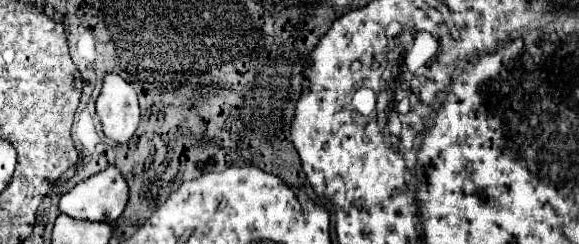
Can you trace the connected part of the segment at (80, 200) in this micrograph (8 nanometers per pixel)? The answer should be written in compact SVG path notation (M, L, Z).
M109 165L105 171L99 171L97 175L77 183L69 193L65 193L59 201L61 213L75 217L75 219L87 219L87 221L115 221L121 217L129 201L129 187L123 179L121 171L115 165Z

